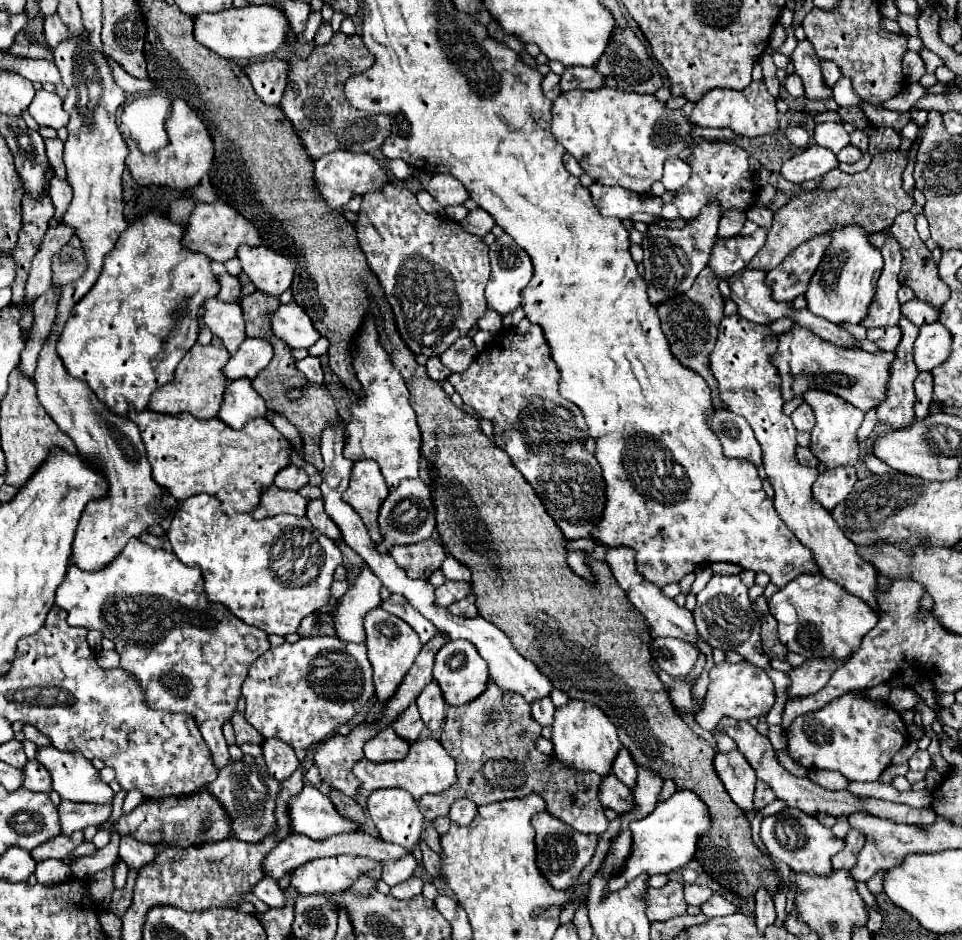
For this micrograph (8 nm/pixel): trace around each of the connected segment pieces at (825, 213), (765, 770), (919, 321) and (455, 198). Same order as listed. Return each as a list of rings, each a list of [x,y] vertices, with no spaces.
[[[900,150],[878,152],[872,158],[872,164],[868,166],[868,170],[864,172],[846,174],[836,168],[824,174],[818,188],[794,198],[774,214],[772,228],[768,230],[768,236],[766,236],[766,244],[756,252],[756,256],[750,260],[746,270],[754,268],[754,270],[770,272],[798,244],[810,240],[816,234],[832,232],[834,226],[858,224],[866,232],[886,230],[898,214],[910,210],[914,204],[914,198],[906,194],[902,188],[902,172],[906,164],[908,164],[908,156],[904,156]]]
[[[738,722],[738,726],[726,726],[724,728],[724,734],[730,736],[738,750],[744,754],[744,758],[748,760],[750,766],[756,766],[756,774],[758,774],[758,780],[766,782],[776,798],[788,802],[788,806],[792,808],[800,808],[802,812],[806,814],[814,814],[814,812],[826,812],[830,816],[850,816],[850,814],[856,814],[856,812],[866,812],[866,814],[872,814],[872,816],[878,816],[878,818],[890,818],[894,822],[900,822],[900,824],[914,824],[914,826],[930,826],[934,824],[936,820],[936,814],[932,812],[932,808],[912,808],[908,804],[896,804],[896,802],[886,802],[886,800],[878,800],[878,798],[858,798],[846,790],[840,790],[840,792],[830,792],[818,784],[814,784],[812,780],[808,778],[798,778],[794,774],[790,774],[776,758],[776,752],[770,744],[770,740],[766,736],[762,736],[750,722]]]
[[[910,300],[900,304],[900,312],[902,316],[906,316],[914,326],[922,326],[922,324],[930,324],[936,322],[940,316],[940,310],[934,310],[930,304],[924,304],[920,300]]]
[[[420,174],[418,182],[442,206],[464,204],[468,200],[468,192],[464,192],[464,186],[452,174],[432,174],[432,176],[430,174]]]

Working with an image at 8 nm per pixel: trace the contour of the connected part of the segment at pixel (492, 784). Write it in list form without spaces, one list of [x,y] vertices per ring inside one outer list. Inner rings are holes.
[[[492,678],[476,700],[462,706],[448,706],[440,744],[456,760],[458,782],[440,794],[420,798],[418,808],[424,820],[434,822],[438,816],[446,816],[450,804],[458,798],[468,798],[480,806],[540,794],[546,800],[546,810],[574,830],[596,836],[604,834],[608,820],[598,800],[602,776],[572,772],[572,768],[562,766],[554,756],[542,754],[534,746],[540,730],[542,726],[530,716],[530,704],[520,694],[500,688]]]

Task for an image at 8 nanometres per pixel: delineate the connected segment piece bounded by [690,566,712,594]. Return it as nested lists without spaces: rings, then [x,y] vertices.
[[[700,566],[700,568],[694,570],[694,574],[696,574],[696,580],[694,580],[690,592],[692,592],[692,594],[698,594],[698,592],[706,586],[706,582],[712,578],[712,572],[710,572],[708,566]]]

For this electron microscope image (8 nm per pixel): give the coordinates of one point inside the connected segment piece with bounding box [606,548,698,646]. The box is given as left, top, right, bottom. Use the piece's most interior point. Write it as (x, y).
(665, 618)

